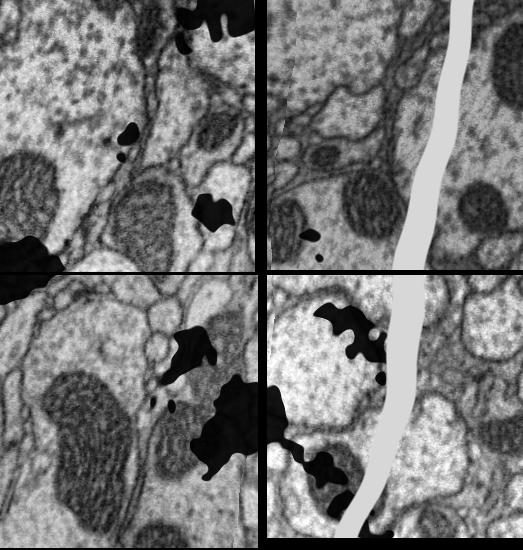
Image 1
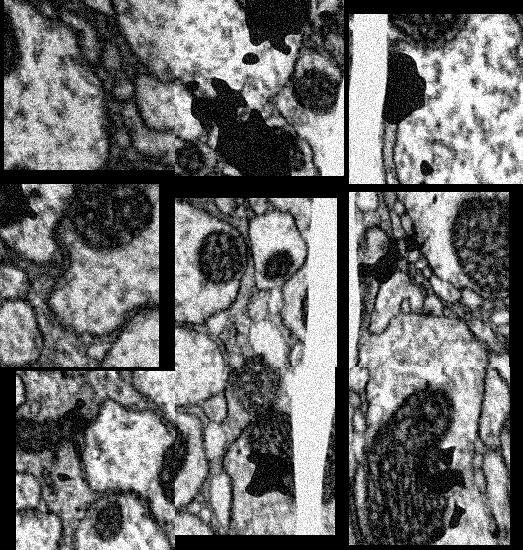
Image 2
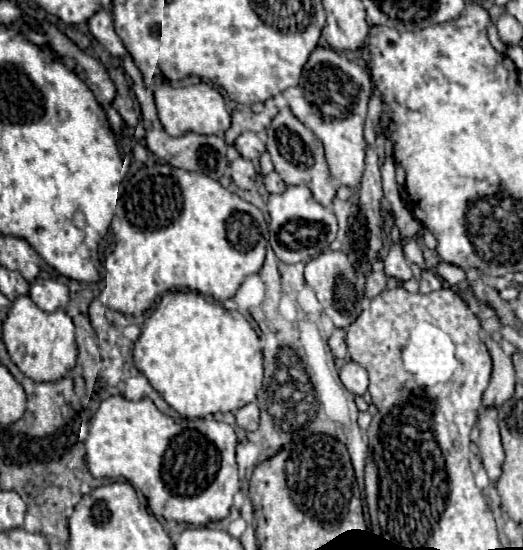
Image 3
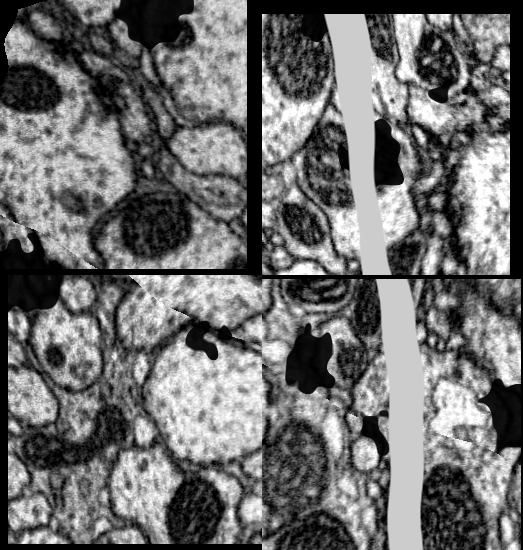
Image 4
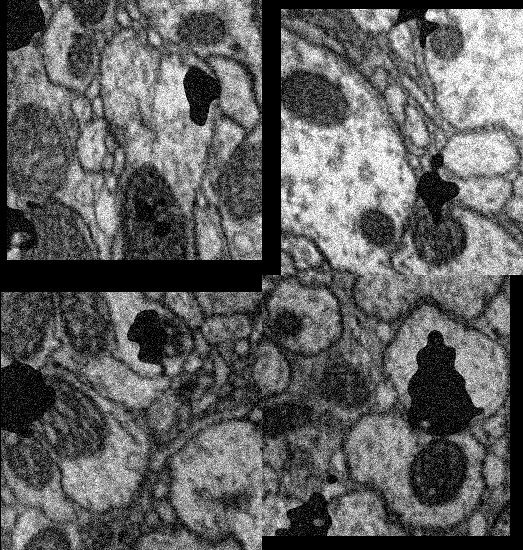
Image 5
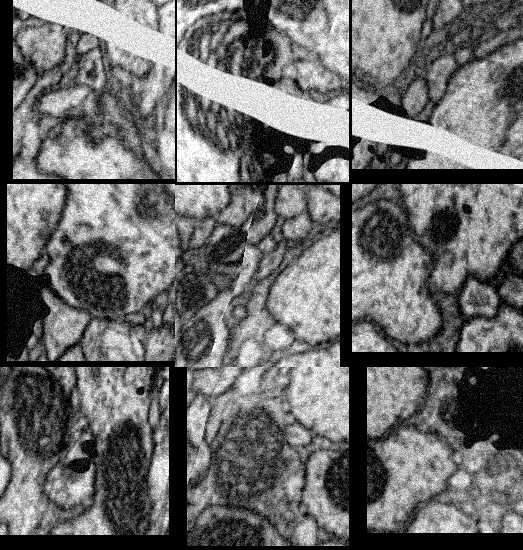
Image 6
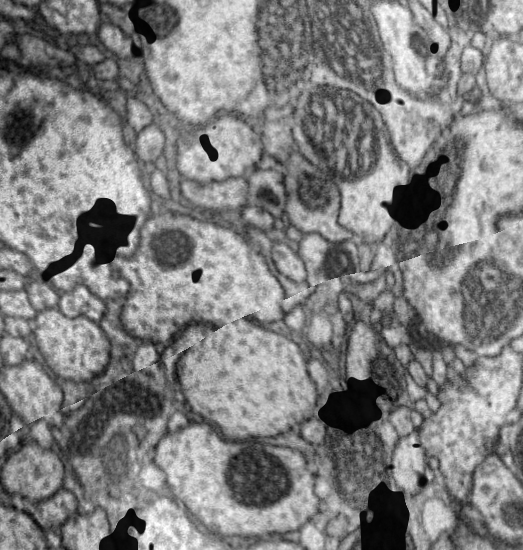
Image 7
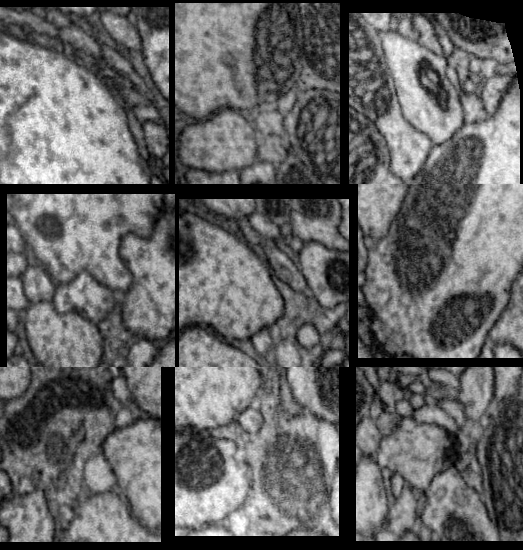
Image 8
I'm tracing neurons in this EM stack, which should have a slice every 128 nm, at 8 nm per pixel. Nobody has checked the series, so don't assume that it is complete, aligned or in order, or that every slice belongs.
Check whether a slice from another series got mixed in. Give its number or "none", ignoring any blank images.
none

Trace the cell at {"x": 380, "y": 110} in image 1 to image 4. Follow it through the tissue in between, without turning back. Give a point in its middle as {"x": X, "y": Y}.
{"x": 218, "y": 150}

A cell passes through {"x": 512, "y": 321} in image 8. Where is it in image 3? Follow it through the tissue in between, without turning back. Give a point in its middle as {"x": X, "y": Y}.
{"x": 503, "y": 378}

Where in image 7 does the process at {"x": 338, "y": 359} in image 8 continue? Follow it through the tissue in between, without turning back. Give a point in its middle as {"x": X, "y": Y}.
{"x": 394, "y": 335}

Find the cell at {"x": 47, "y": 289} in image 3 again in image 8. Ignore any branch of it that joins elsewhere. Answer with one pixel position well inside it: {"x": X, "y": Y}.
{"x": 94, "y": 301}

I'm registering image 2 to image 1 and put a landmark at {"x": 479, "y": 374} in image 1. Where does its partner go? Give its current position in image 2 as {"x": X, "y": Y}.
{"x": 57, "y": 379}

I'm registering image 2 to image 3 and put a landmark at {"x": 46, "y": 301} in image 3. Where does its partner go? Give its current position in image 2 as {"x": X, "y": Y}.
{"x": 8, "y": 290}

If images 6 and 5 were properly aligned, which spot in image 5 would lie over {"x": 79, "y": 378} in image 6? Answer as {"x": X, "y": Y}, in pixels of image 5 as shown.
{"x": 204, "y": 145}

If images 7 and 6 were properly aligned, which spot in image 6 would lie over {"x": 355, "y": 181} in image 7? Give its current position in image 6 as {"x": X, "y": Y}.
{"x": 216, "y": 156}

